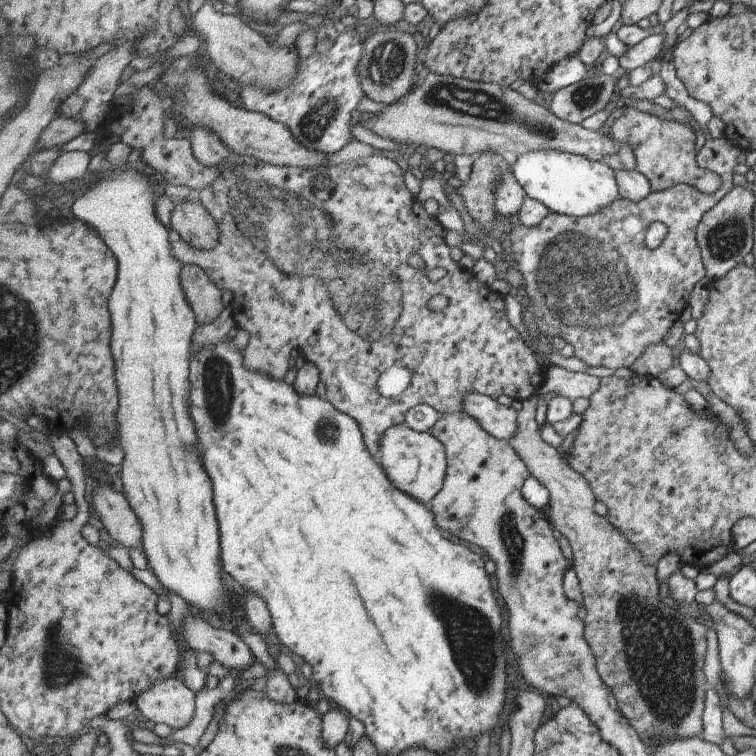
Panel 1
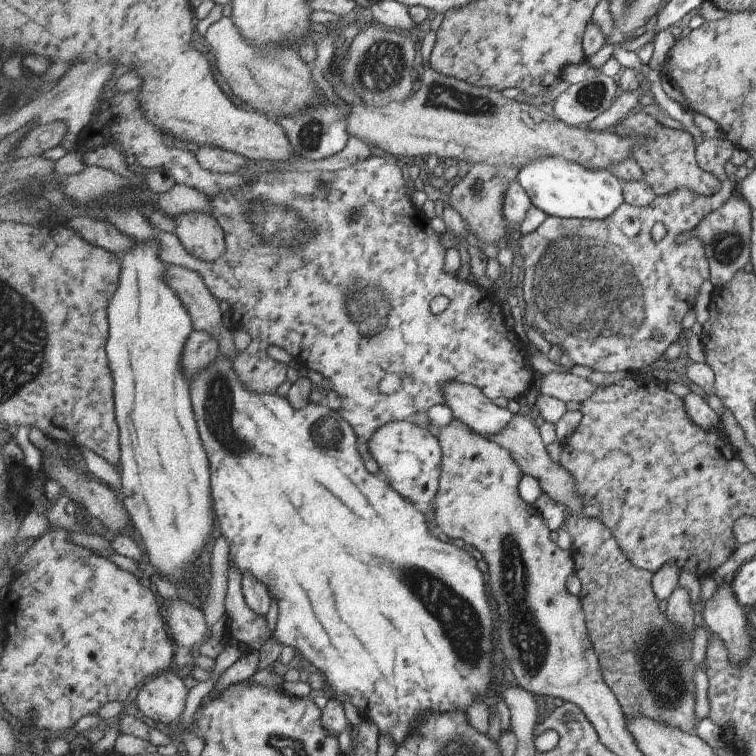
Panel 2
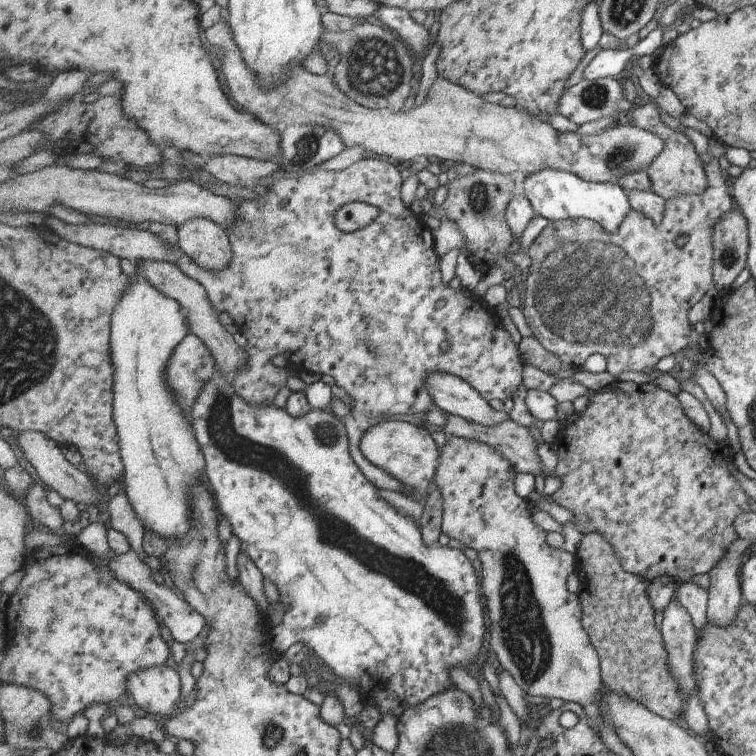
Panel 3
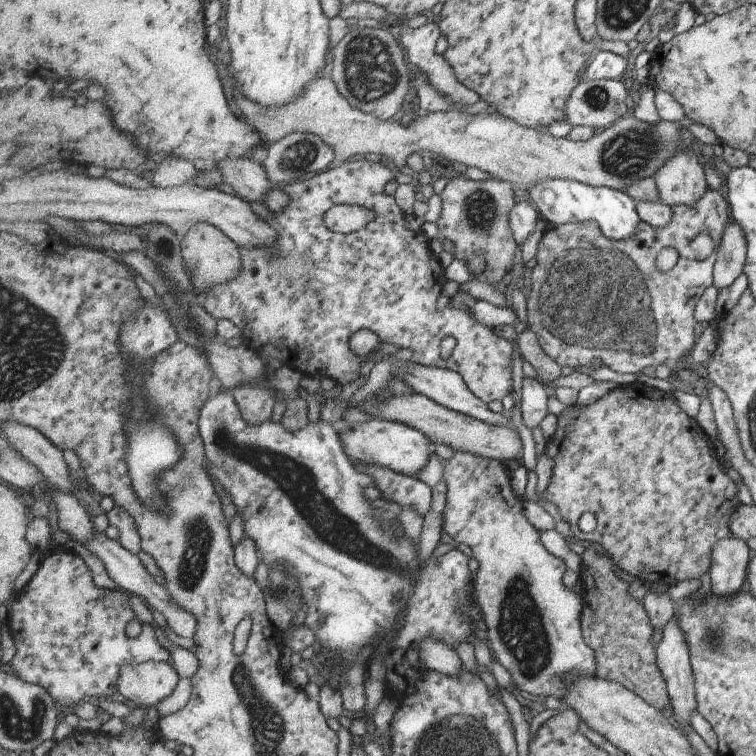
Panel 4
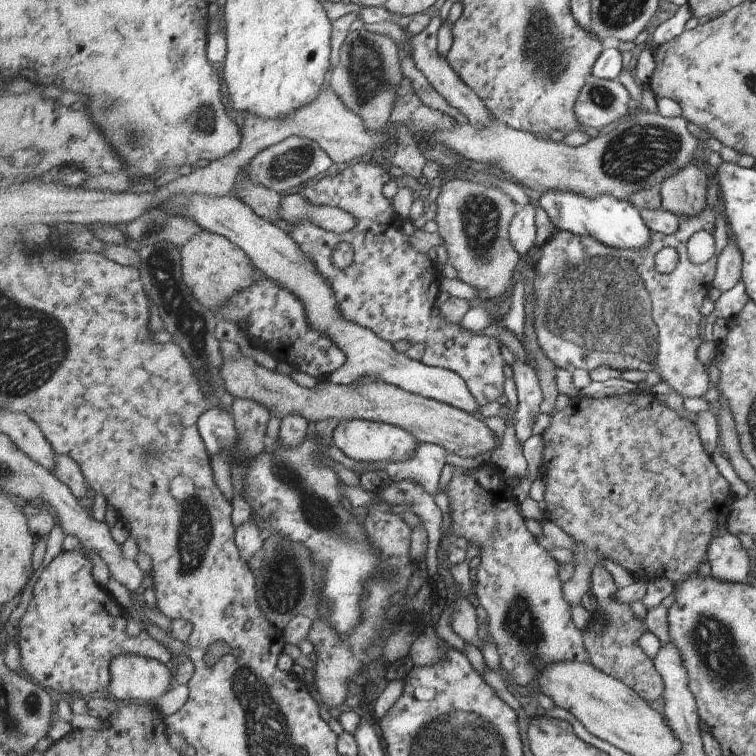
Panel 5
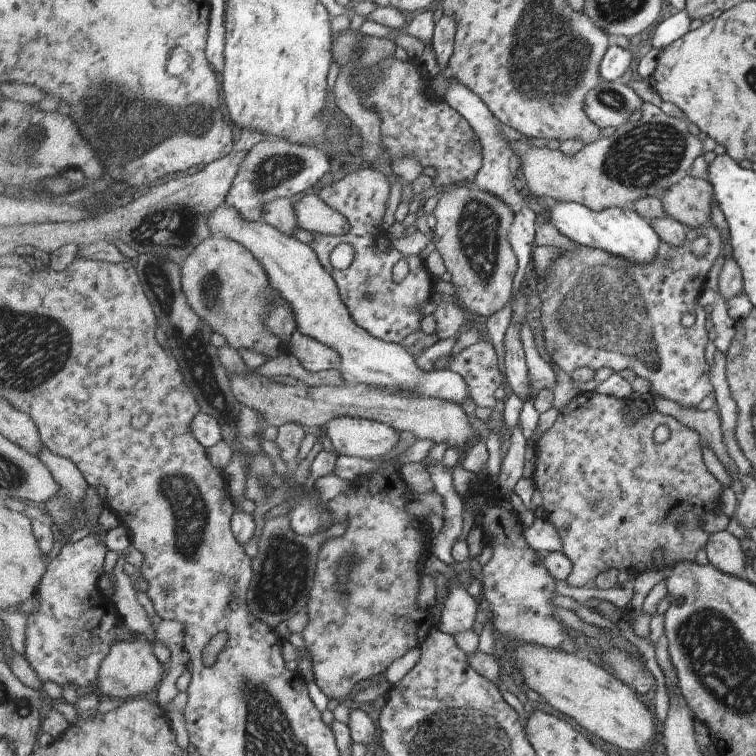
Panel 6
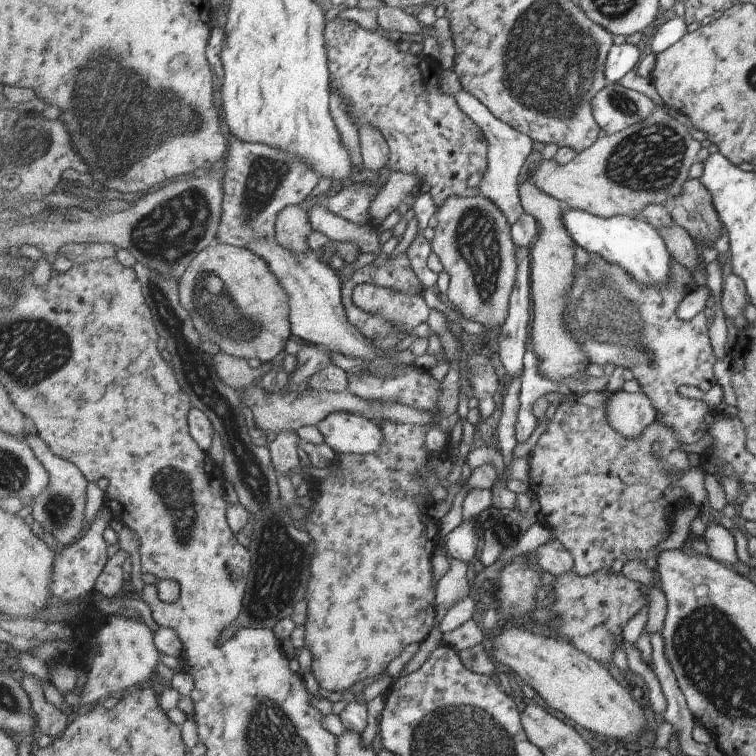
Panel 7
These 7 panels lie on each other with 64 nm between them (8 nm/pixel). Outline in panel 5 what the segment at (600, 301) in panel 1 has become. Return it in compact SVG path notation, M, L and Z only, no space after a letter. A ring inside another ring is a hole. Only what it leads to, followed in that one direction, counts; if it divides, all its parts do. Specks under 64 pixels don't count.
M707 205L697 218L679 218L680 229L674 235L652 230L652 244L645 251L616 249L592 237L578 237L561 230L553 240L540 248L542 256L537 260L533 276L533 291L537 298L533 299L534 306L527 304L527 310L533 310L534 330L540 349L557 367L571 373L577 368L590 371L599 366L608 366L619 371L657 372L661 380L668 383L681 398L711 396L705 368L698 359L698 349L701 346L701 336L697 332L701 322L699 308L707 288L711 286L715 260L728 242L730 232L722 211L710 212ZM699 230L709 231L713 235L715 252L709 260L701 264L689 264L687 242ZM667 246L676 250L679 262L674 272L659 273L655 268L655 256Z

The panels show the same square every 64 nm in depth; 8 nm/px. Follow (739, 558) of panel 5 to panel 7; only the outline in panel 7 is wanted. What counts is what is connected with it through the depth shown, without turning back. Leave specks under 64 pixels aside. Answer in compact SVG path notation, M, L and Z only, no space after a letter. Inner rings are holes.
M709 520L701 536L707 545L707 554L731 568L730 565L737 561L737 558L735 544L729 531L719 523Z

